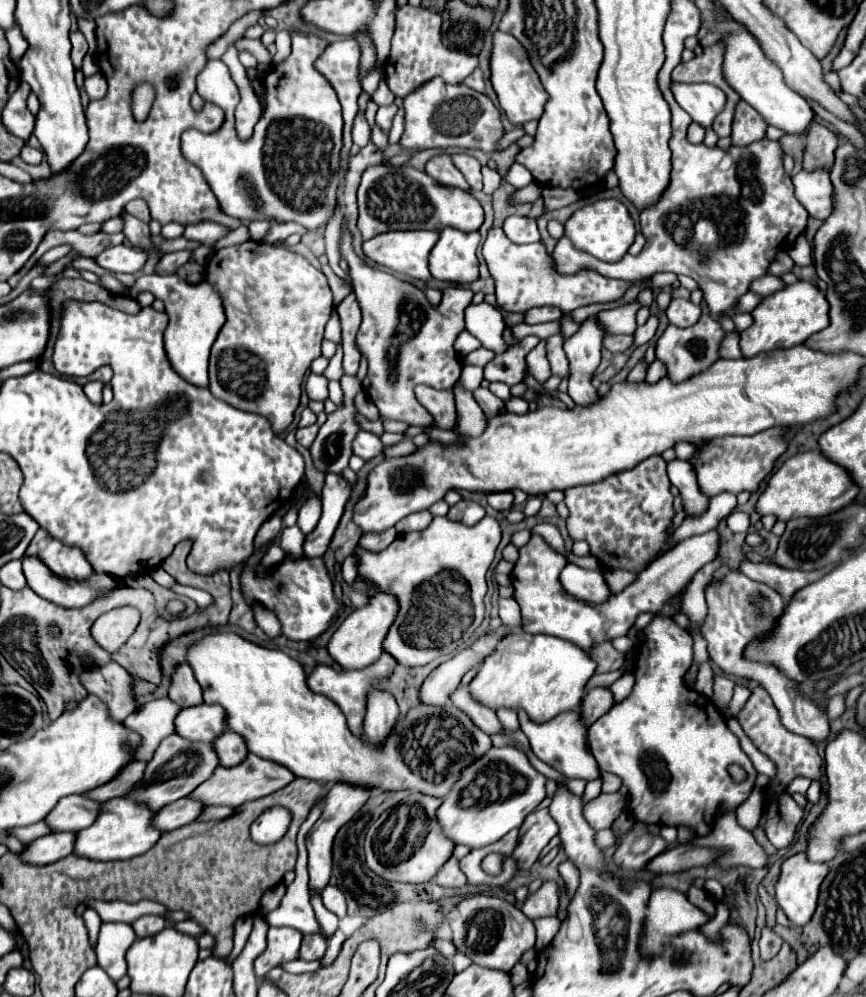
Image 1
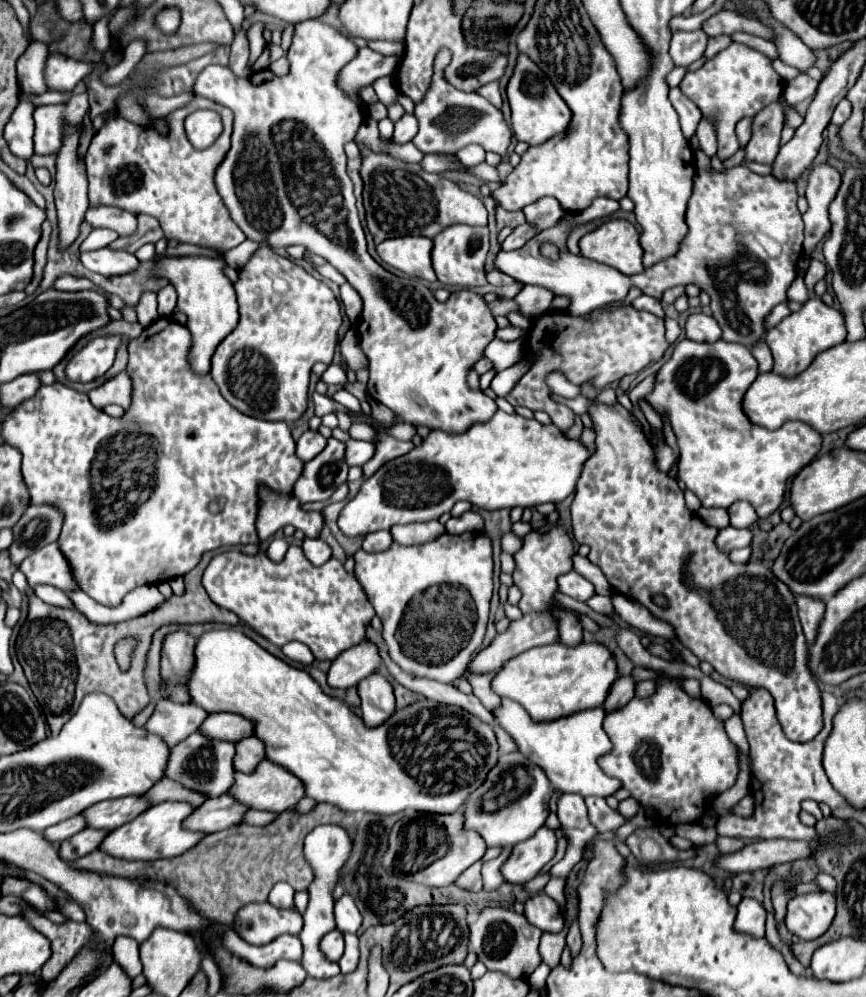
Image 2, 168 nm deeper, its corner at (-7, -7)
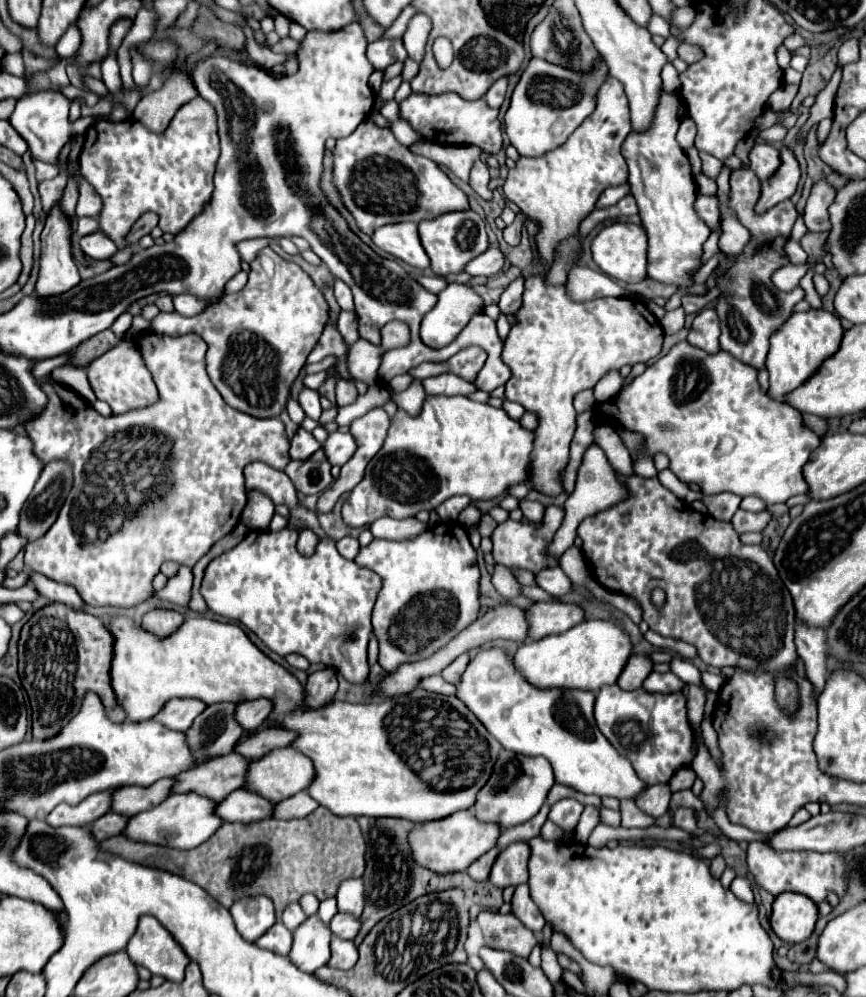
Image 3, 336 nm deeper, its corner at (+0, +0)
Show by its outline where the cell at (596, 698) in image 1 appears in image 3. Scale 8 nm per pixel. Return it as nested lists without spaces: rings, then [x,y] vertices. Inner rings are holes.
[[[631,655],[627,661],[617,685],[621,689],[639,689],[645,681],[645,677],[653,671],[653,661],[647,655]]]

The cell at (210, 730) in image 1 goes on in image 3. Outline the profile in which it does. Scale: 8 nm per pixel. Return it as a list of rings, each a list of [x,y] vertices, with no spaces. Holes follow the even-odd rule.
[[[255,699],[255,701],[243,701],[237,705],[237,711],[235,711],[235,717],[239,721],[239,725],[245,729],[245,731],[251,731],[251,729],[257,729],[257,725],[261,725],[269,713],[273,711],[271,709],[273,703],[267,701],[267,699]]]

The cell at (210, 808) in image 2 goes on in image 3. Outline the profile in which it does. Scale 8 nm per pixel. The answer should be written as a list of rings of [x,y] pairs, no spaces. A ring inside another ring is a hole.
[[[237,789],[235,793],[227,795],[225,801],[219,803],[217,815],[225,821],[239,821],[239,823],[253,823],[271,819],[275,811],[275,803],[249,791],[249,789]]]

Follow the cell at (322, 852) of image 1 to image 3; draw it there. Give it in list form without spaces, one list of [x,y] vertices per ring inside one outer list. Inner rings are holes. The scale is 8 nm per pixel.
[[[313,915],[295,931],[289,959],[301,971],[315,971],[315,969],[327,965],[327,961],[331,957],[329,939],[331,939],[331,931],[319,921],[317,915]]]

